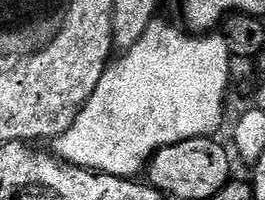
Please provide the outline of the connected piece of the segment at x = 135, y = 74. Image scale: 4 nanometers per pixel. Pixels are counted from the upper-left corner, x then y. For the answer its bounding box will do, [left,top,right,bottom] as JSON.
[54,17,234,179]

